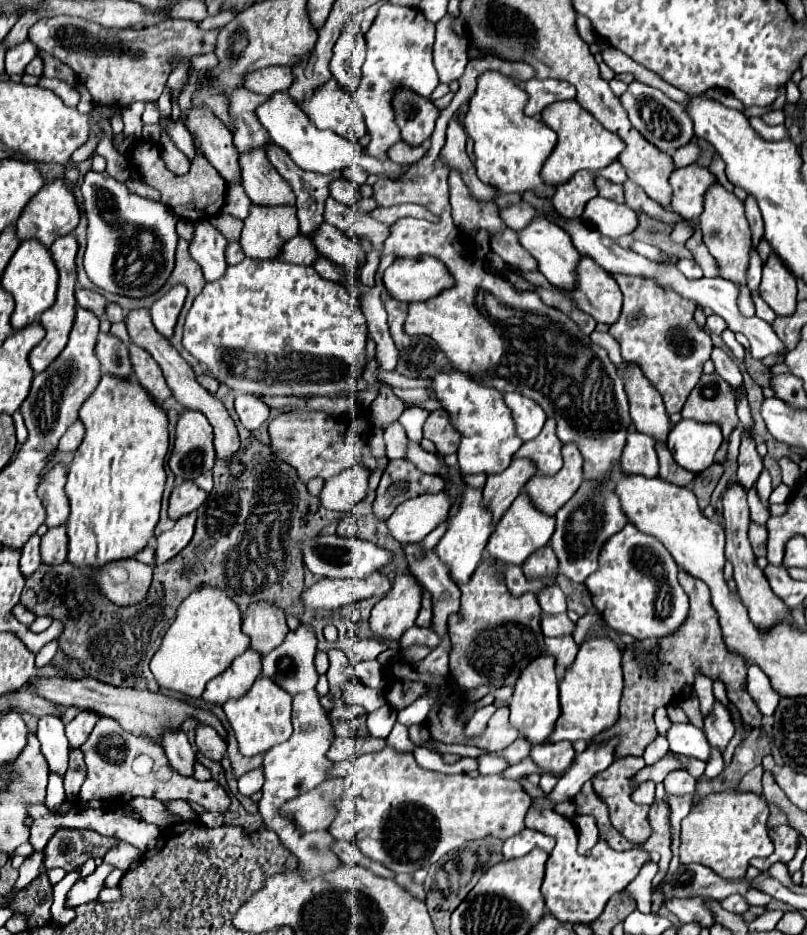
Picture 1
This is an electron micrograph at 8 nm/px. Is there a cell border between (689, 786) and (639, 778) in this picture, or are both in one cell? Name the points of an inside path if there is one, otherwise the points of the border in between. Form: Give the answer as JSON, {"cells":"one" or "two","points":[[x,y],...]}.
{"cells":"two","points":[[663,783],[669,772],[672,772],[676,769],[686,769]]}

